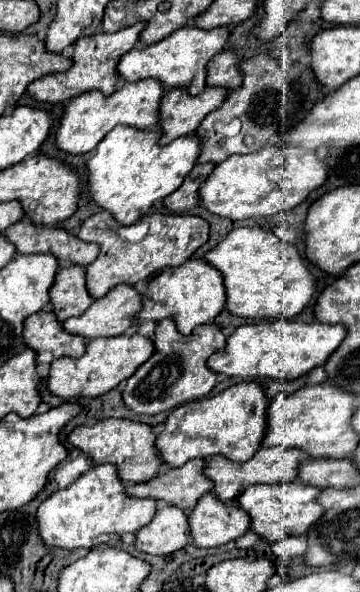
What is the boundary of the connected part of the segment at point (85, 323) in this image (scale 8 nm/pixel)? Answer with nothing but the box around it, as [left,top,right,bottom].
[63,284,141,338]

